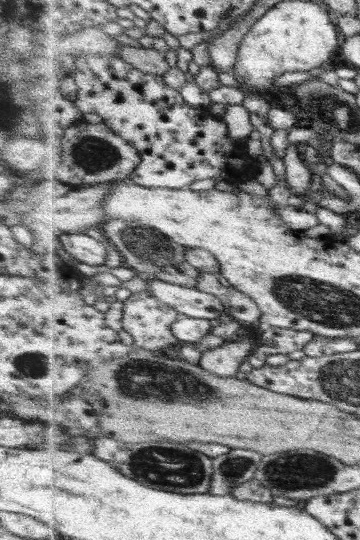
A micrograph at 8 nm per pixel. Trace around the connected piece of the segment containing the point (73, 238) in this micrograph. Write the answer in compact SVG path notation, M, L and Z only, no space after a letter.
M61 232L61 245L76 261L92 266L104 265L108 259L108 251L104 243L83 233Z

